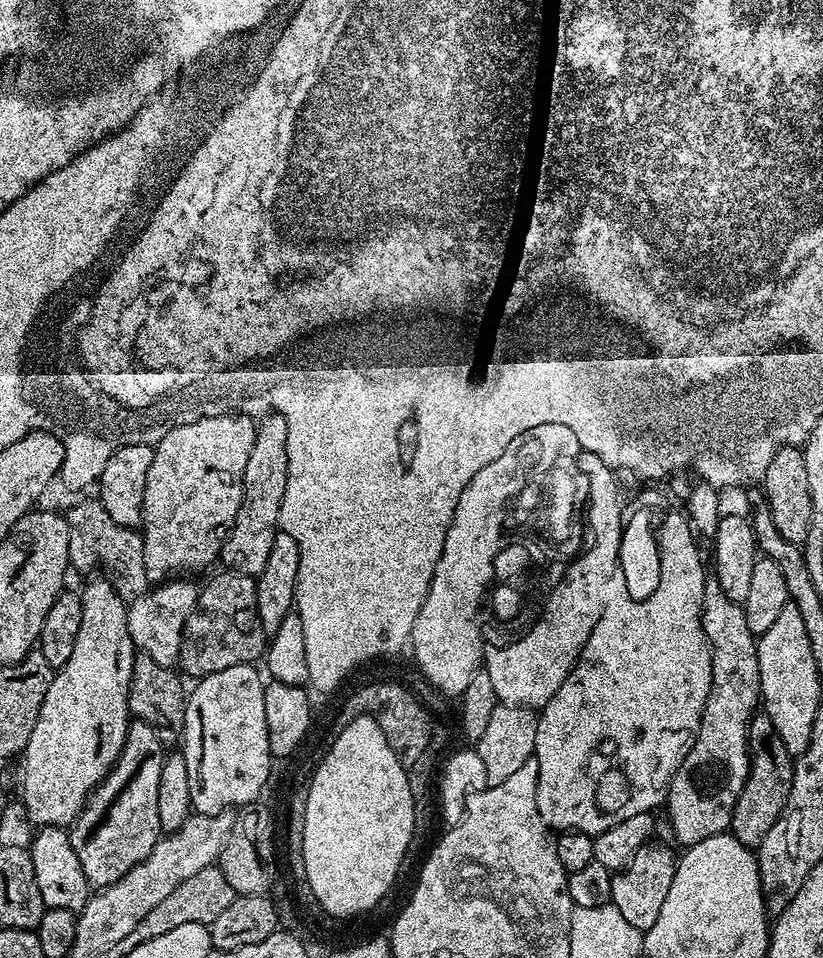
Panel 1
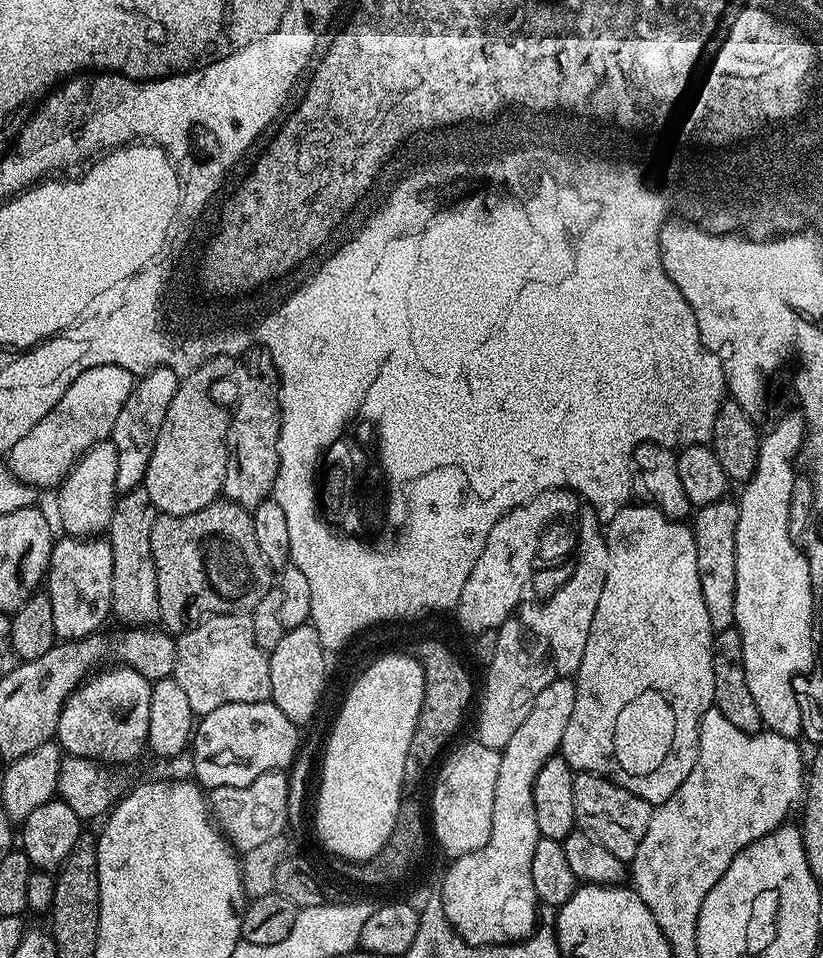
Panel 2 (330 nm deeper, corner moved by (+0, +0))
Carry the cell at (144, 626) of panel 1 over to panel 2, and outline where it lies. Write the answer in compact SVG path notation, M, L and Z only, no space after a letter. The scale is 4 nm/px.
M227 612L224 616L209 616L193 624L191 628L179 633L176 641L176 670L174 678L182 690L186 690L186 699L196 716L210 713L230 702L262 702L272 699L270 690L270 666L268 653L254 642L252 617L248 614Z

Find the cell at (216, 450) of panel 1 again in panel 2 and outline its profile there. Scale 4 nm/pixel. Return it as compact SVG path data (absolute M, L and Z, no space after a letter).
M229 359L214 360L208 367L203 366L203 371L196 372L184 388L178 386L170 410L166 410L142 485L144 492L150 494L150 502L154 502L157 513L185 516L221 499L228 461L230 416L226 408L224 412L223 406L215 400L217 397L208 389L208 384L229 367Z

